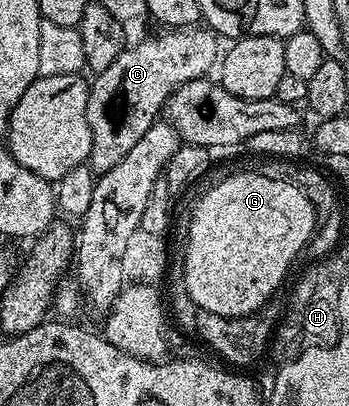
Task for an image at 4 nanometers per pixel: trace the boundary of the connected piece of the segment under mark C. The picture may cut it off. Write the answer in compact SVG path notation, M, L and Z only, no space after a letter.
M167 29L164 35L151 35L140 43L124 46L117 61L109 65L109 69L98 72L90 80L87 93L87 120L89 121L89 133L91 134L91 157L89 166L92 172L102 173L113 169L145 133L160 118L161 112L167 104L167 99L179 87L185 85L191 79L201 79L208 74L207 70L216 66L221 55L220 40L210 30L202 29Z

